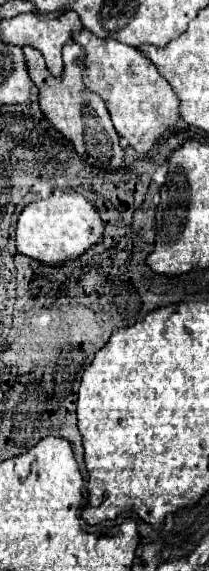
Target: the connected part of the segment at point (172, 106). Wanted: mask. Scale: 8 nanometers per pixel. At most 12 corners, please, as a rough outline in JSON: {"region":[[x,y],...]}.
{"region":[[74,40],[84,84],[116,132],[150,152],[180,120],[180,104],[136,48]]}

